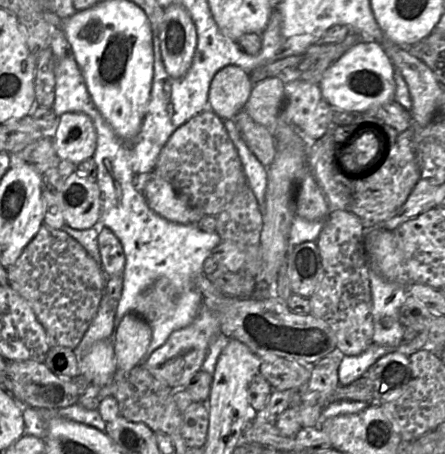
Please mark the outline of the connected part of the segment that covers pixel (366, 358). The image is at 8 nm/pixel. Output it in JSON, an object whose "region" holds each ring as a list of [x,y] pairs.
{"region":[[[372,343],[364,352],[356,356],[344,355],[338,369],[339,384],[349,385],[351,382],[362,377],[379,358],[399,350],[400,346],[391,347]]]}

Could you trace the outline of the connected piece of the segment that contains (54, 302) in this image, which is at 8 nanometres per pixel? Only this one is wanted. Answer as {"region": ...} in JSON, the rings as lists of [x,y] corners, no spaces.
{"region":[[[42,225],[7,274],[10,287],[30,304],[44,327],[49,346],[76,350],[104,295],[107,276],[101,265],[62,229]]]}

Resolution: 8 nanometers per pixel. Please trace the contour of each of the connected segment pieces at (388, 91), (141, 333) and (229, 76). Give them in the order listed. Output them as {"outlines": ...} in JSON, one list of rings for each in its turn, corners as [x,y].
{"outlines":[[[[362,42],[332,63],[318,85],[331,106],[364,113],[395,100],[394,65],[380,44]]],[[[134,312],[126,314],[113,337],[117,368],[129,371],[139,365],[151,342],[151,325]]],[[[227,65],[213,77],[208,94],[211,110],[222,120],[232,120],[244,110],[253,83],[239,66]]]]}

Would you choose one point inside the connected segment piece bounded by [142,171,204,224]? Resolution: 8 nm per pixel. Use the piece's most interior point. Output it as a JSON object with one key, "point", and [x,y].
{"point":[161,197]}

